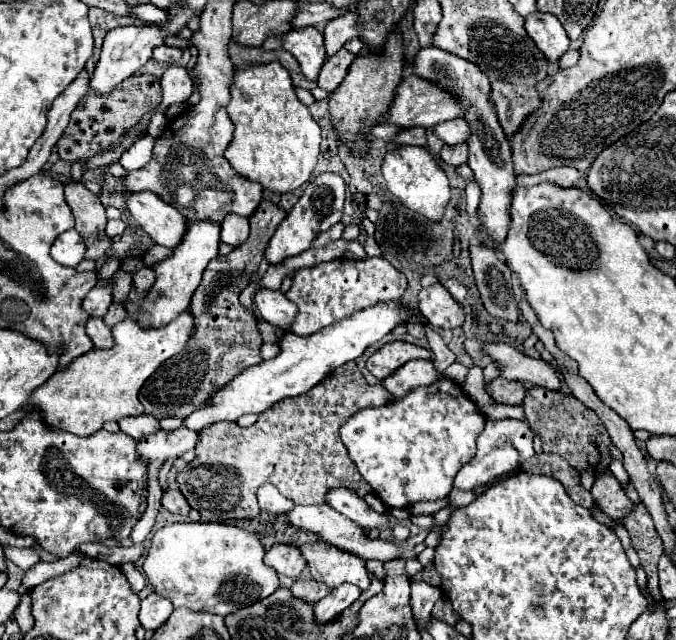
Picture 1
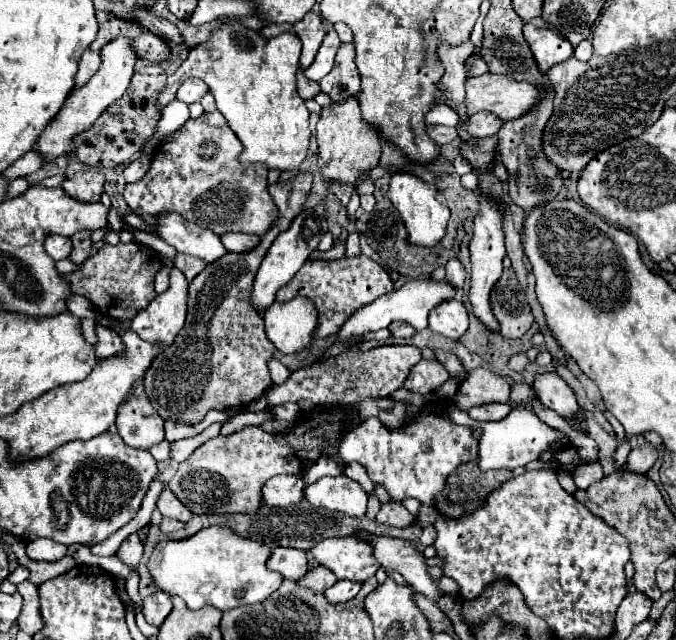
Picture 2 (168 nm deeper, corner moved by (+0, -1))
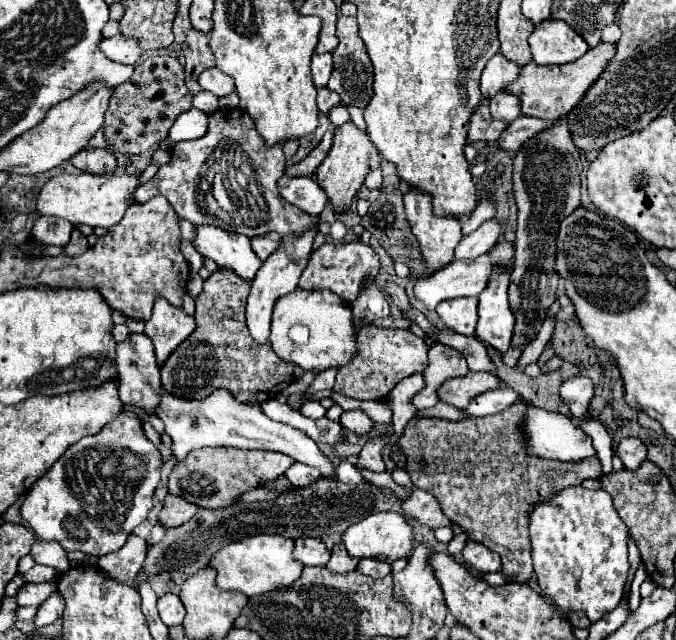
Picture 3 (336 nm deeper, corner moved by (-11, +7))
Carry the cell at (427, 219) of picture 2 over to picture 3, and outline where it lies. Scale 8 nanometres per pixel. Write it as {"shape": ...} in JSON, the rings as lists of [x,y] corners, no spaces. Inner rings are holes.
{"shape":[[[409,188],[403,194],[403,202],[405,202],[405,214],[407,214],[407,220],[411,224],[411,230],[419,240],[423,258],[427,260],[427,268],[429,270],[439,270],[445,264],[449,264],[453,260],[453,250],[461,240],[459,220],[455,216],[435,216],[435,212],[431,208],[431,194],[421,194],[415,188]]]}

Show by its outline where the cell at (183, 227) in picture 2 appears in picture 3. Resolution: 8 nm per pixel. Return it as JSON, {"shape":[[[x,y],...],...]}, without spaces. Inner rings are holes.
{"shape":[[[195,226],[193,246],[205,258],[211,258],[221,268],[229,268],[245,280],[253,280],[263,264],[251,250],[249,238],[243,234],[227,232],[215,226]]]}

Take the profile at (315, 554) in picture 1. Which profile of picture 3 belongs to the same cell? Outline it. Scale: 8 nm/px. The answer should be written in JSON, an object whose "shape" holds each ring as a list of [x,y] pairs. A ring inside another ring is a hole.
{"shape":[[[397,512],[371,514],[365,520],[357,522],[355,526],[349,526],[343,534],[343,544],[351,558],[357,558],[357,560],[371,558],[371,560],[379,560],[379,562],[387,562],[387,564],[391,564],[399,558],[407,558],[413,548],[411,542],[413,542],[413,530],[407,524],[407,520],[403,518],[403,514],[397,514]]]}

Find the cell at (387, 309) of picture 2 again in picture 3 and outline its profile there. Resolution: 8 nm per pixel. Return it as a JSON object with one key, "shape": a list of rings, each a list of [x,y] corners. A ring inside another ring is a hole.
{"shape":[[[499,242],[489,254],[483,254],[475,260],[453,260],[443,270],[437,270],[435,274],[427,274],[415,282],[415,286],[413,286],[415,300],[419,300],[427,310],[435,310],[437,304],[443,300],[451,300],[451,298],[459,298],[459,296],[479,296],[481,290],[487,286],[491,268],[495,264],[509,266],[511,258],[513,258],[513,246],[509,242]]]}

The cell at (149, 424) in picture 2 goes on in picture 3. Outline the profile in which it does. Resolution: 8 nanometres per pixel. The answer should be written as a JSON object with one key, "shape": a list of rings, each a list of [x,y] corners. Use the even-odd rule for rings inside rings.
{"shape":[[[129,334],[127,340],[117,344],[117,372],[119,372],[119,398],[123,404],[137,406],[145,410],[149,416],[155,416],[161,398],[161,382],[159,382],[159,364],[155,358],[155,350],[147,334]]]}

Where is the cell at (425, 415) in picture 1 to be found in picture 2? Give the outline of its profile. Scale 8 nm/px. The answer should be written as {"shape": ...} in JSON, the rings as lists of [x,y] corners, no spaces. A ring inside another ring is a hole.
{"shape":[[[438,408],[422,410],[412,424],[398,430],[388,430],[378,418],[368,418],[342,436],[336,456],[344,462],[360,462],[374,484],[386,486],[390,498],[416,498],[424,504],[432,504],[434,496],[444,488],[448,474],[462,462],[478,456],[478,442],[472,440],[470,428],[452,424]]]}

